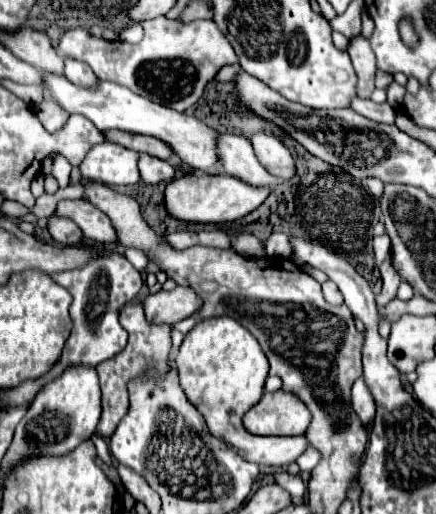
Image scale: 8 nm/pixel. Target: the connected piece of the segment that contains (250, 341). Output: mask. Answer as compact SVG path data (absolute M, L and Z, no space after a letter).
M214 316L198 322L184 338L176 356L180 374L180 386L186 398L204 416L210 432L228 446L240 450L238 454L262 466L284 466L292 464L300 454L306 452L306 436L296 438L266 438L248 434L242 426L242 412L258 404L264 392L264 380L268 376L268 360L258 340L234 318Z

